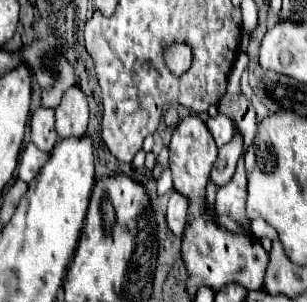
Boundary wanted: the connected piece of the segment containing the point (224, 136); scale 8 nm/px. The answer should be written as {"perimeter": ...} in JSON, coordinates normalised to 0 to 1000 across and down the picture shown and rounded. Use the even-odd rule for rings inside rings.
{"perimeter":[[[733,377],[681,391],[674,397],[674,424],[681,424],[681,437],[700,457],[700,470],[707,470],[713,490],[733,483],[759,457],[759,411],[752,411],[752,397]]]}

